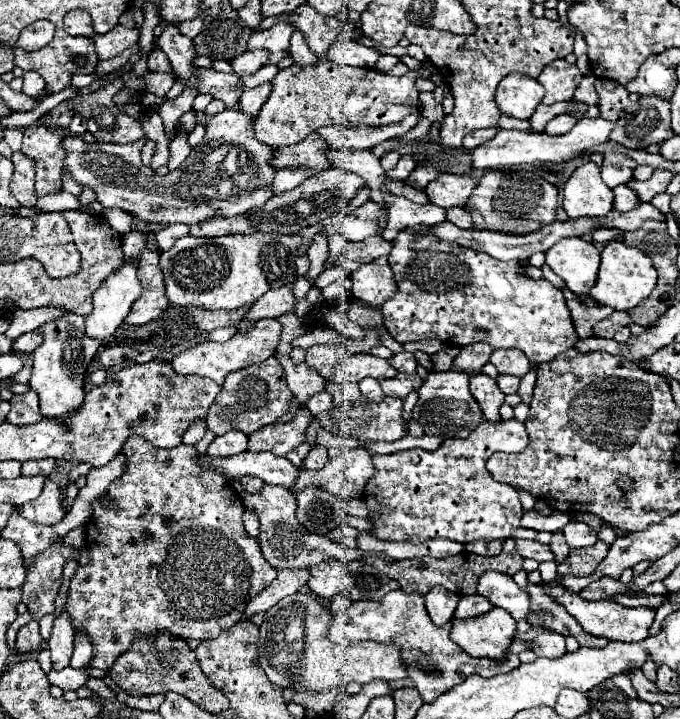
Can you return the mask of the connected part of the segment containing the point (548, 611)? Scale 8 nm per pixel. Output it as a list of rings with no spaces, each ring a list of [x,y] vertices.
[[[527,584],[523,590],[531,598],[531,614],[527,618],[527,622],[531,626],[547,628],[547,630],[559,632],[563,636],[573,636],[573,638],[577,638],[577,642],[581,646],[589,646],[589,648],[601,648],[607,644],[607,640],[595,638],[595,636],[583,632],[583,628],[579,628],[579,624],[575,624],[575,618],[567,610],[563,610],[563,606],[559,606],[555,600],[551,600],[543,592],[543,588]]]

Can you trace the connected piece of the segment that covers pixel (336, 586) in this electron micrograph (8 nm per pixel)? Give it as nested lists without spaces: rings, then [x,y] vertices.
[[[337,558],[311,566],[309,574],[311,574],[311,578],[309,578],[307,586],[317,596],[327,598],[327,600],[331,600],[335,594],[343,592],[349,584],[349,572],[345,570],[345,566],[341,566],[341,562]]]

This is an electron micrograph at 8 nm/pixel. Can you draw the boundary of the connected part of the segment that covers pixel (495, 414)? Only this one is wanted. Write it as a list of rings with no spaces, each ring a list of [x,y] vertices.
[[[473,374],[471,376],[471,386],[469,386],[473,398],[477,400],[477,404],[481,406],[483,418],[487,422],[501,422],[499,416],[499,408],[503,404],[505,394],[499,390],[495,378],[485,376],[485,374]]]

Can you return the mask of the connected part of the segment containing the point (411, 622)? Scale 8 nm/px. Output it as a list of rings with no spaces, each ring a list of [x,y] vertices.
[[[403,590],[388,592],[381,600],[363,598],[358,602],[351,600],[351,606],[343,612],[333,612],[331,626],[329,626],[329,640],[339,642],[339,636],[361,642],[361,640],[391,640],[403,652],[403,658],[409,664],[409,678],[415,682],[421,698],[425,702],[435,700],[443,692],[451,690],[453,686],[461,684],[471,674],[483,674],[485,678],[509,672],[517,668],[521,662],[515,660],[515,654],[507,654],[503,660],[487,660],[487,658],[473,658],[463,652],[457,644],[451,642],[449,630],[451,624],[435,626],[427,616],[423,596],[421,594],[405,594]]]

